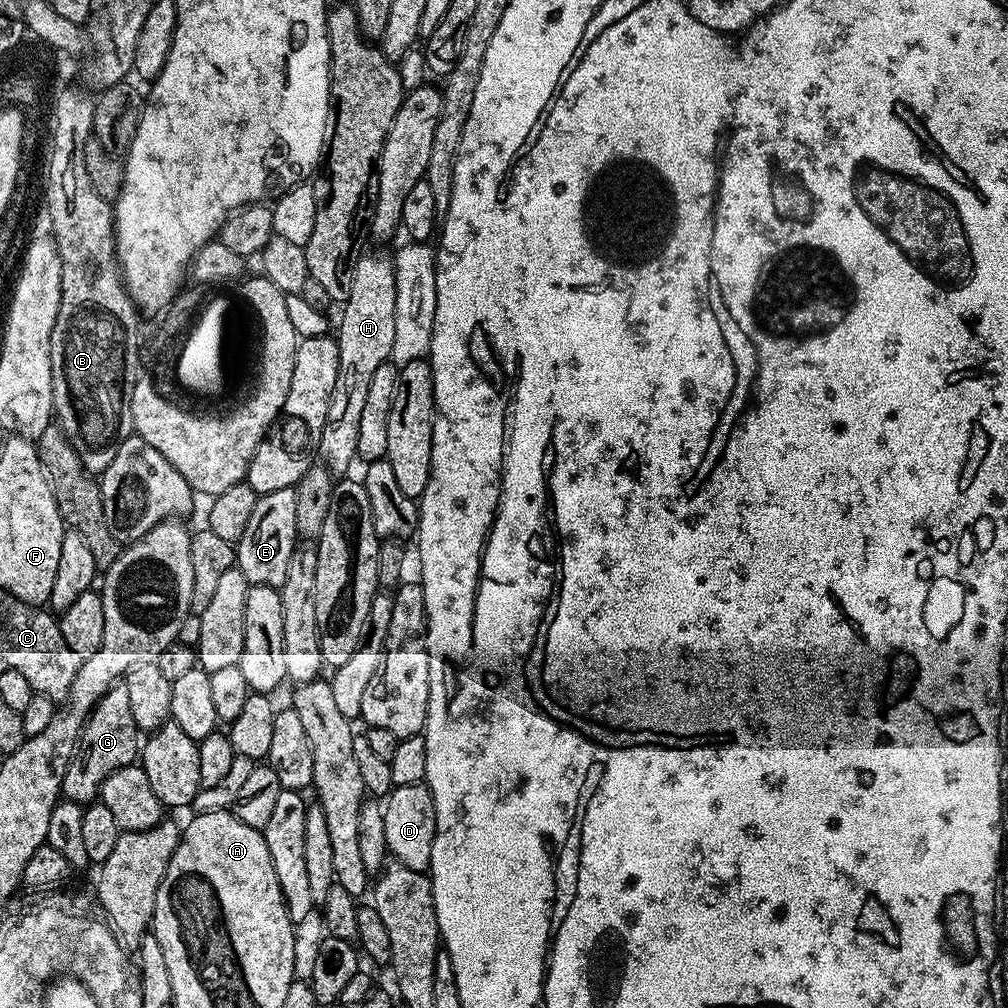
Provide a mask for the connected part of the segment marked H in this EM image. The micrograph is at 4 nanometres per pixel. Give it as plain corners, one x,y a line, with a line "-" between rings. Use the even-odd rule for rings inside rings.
364,256
357,259
352,267
350,294
343,301
344,313
340,316
340,336
335,337
338,346
338,378
332,391
332,401
326,414
326,426
322,426
322,438
318,449
319,463
333,474
344,474
357,459
358,425
362,419
362,406
366,403
370,382
378,366
389,363
394,346
394,318
396,317
396,266
384,256

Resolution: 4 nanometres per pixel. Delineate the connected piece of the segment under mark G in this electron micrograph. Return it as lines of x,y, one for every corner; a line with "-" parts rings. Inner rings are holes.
123,682
112,685
106,694
92,708
88,721
80,732
80,742
72,755
70,766
60,787
63,799
73,800
75,804
87,806
100,795
100,787
114,770
129,767
138,756
138,733
134,717
130,711
130,697

